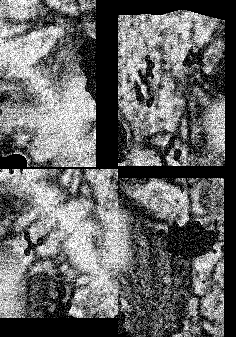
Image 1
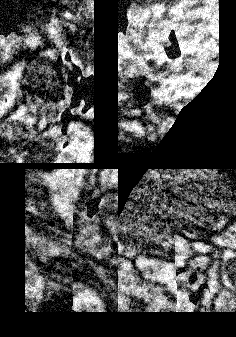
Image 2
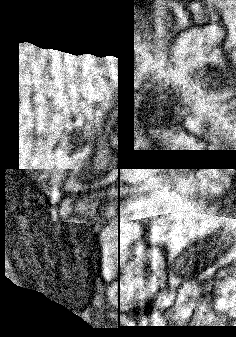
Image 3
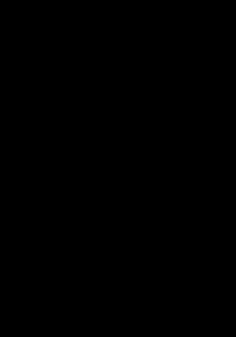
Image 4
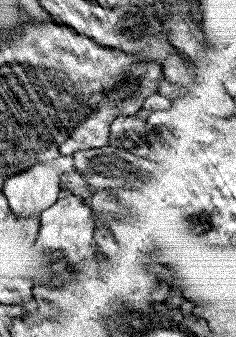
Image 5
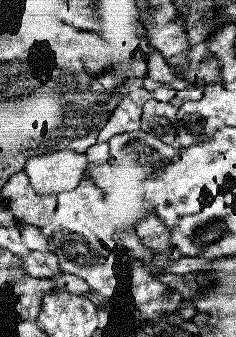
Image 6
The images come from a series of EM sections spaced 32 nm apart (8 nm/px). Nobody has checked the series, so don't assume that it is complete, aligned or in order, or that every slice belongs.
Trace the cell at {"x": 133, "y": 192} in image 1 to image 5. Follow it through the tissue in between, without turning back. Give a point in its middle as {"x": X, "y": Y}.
{"x": 93, "y": 135}

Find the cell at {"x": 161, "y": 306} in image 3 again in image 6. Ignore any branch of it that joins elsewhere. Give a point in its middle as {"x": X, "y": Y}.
{"x": 36, "y": 241}

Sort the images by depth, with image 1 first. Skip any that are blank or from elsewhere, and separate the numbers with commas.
1, 2, 3, 5, 6

